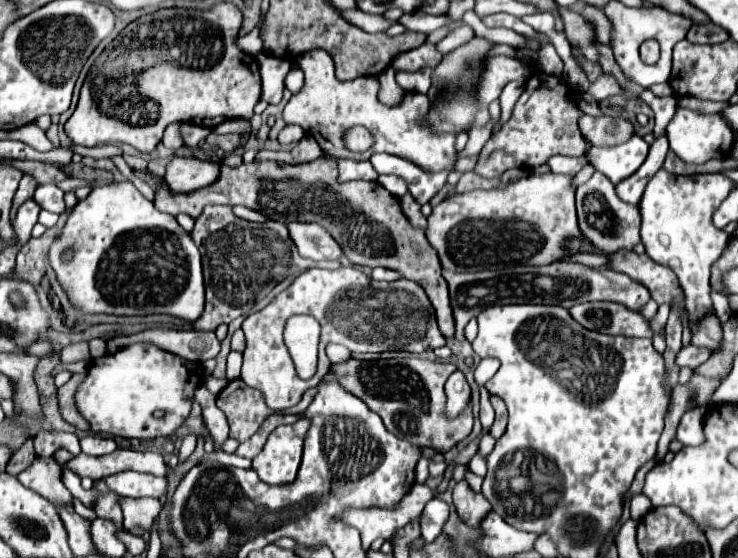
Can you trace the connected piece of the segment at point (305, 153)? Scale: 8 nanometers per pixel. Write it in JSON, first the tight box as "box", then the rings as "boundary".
{"box":[257,136,323,164],"boundary":[[[303,136],[295,148],[291,150],[261,150],[257,160],[277,160],[279,164],[299,164],[299,162],[311,162],[323,156],[317,140],[313,136]]]}

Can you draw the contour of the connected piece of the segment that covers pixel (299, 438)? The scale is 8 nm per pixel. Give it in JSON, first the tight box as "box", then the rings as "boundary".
{"box":[253,420,309,486],"boundary":[[[297,420],[289,426],[277,426],[271,432],[261,454],[253,458],[253,470],[259,472],[261,480],[273,486],[295,480],[307,430],[309,420]]]}

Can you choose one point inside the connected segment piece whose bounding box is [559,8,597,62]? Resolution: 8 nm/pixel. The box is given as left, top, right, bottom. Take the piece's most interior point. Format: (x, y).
(579, 33)

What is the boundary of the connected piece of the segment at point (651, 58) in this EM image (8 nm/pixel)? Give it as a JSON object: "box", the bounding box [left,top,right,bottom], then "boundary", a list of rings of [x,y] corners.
{"box":[641,40,660,64],"boundary":[[[647,40],[641,45],[641,60],[645,64],[655,64],[660,57],[660,46],[656,40]]]}

